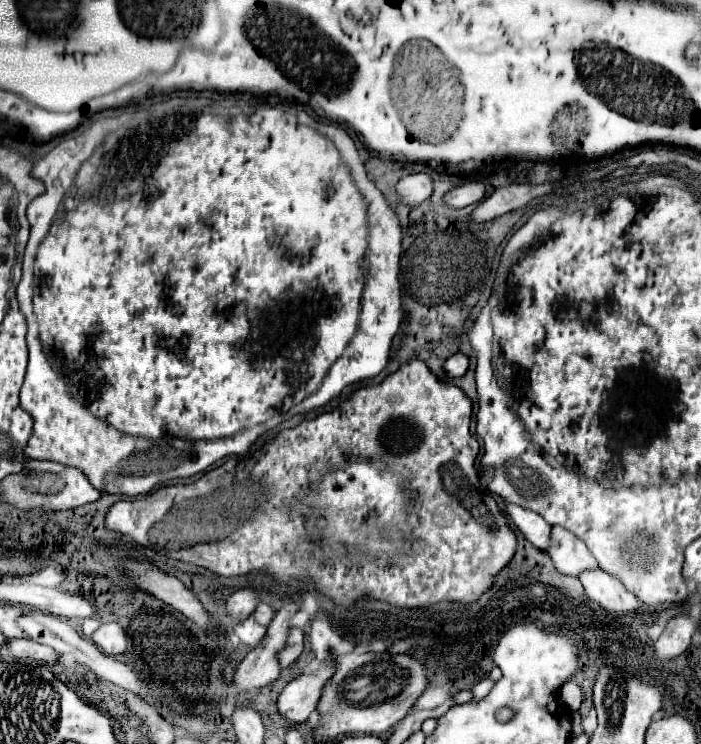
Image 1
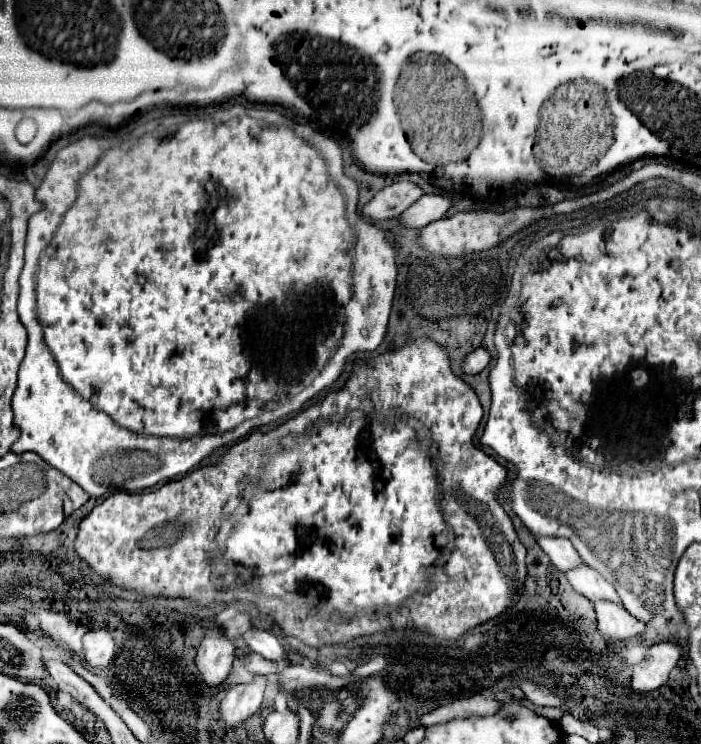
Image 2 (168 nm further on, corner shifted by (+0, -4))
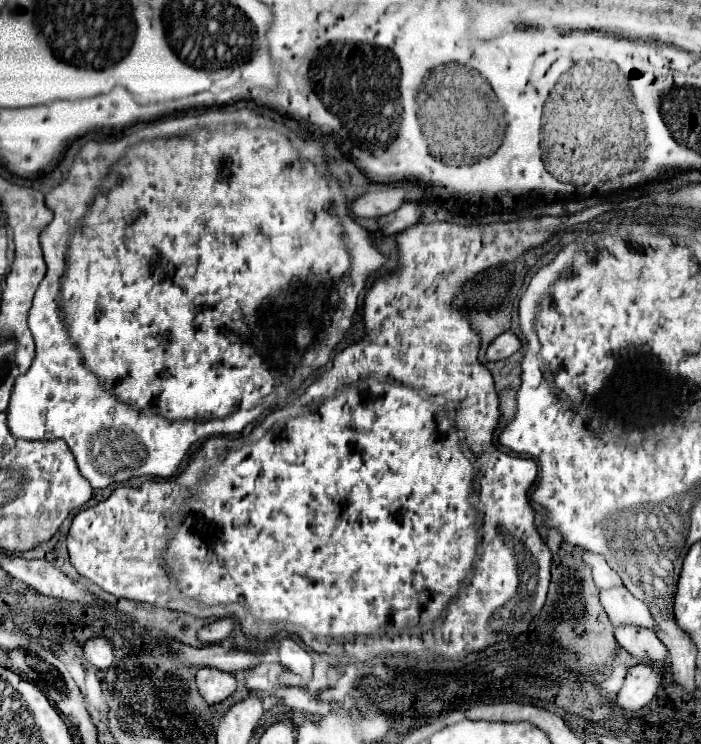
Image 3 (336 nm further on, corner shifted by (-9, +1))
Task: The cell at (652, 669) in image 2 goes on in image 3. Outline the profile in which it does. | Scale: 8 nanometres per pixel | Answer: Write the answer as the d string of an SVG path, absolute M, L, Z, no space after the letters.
M636 664L628 670L626 682L618 692L616 704L624 710L640 710L646 706L662 684L662 668L658 664Z

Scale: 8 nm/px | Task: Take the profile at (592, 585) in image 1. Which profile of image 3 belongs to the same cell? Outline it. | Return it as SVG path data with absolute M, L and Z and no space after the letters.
M624 624L620 628L614 628L614 636L616 636L616 642L632 656L638 656L646 662L668 664L668 650L652 630Z

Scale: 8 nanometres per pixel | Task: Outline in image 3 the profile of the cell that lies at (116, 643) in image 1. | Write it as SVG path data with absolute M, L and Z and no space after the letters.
M96 636L96 638L90 638L86 644L84 644L84 656L90 660L90 664L94 664L96 668L104 670L112 664L114 660L114 652L112 652L112 644L110 640L106 640L104 636Z

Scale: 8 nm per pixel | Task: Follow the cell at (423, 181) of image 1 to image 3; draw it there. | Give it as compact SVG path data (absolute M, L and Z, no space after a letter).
M392 184L384 190L366 192L352 204L352 212L362 218L380 218L400 208L406 200L406 184Z

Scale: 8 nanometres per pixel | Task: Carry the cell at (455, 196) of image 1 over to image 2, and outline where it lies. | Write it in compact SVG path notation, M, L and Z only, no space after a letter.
M423 195L415 201L409 209L399 215L399 223L407 229L421 229L431 221L445 217L447 209L451 207L451 199L441 195Z

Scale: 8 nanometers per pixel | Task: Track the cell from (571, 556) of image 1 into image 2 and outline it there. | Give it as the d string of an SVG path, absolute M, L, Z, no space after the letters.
M581 565L579 569L565 573L565 577L573 585L573 589L579 591L583 597L587 597L591 603L595 603L595 601L615 601L617 605L621 605L621 599L619 599L615 587L595 569Z

